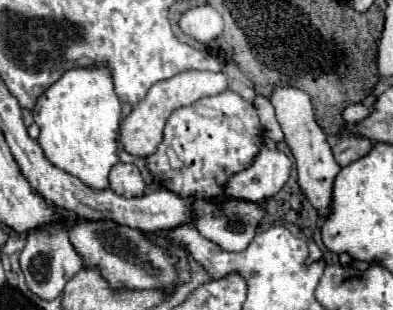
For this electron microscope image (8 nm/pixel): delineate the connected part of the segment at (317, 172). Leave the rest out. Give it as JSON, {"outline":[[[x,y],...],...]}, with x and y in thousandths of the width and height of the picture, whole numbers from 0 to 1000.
{"outline":[[[718,277],[718,284],[697,290],[687,329],[702,355],[702,387],[718,406],[718,426],[728,439],[723,452],[748,497],[753,542],[758,542],[758,594],[763,594],[768,619],[779,626],[779,639],[804,665],[814,697],[830,697],[835,671],[840,671],[840,645],[845,645],[850,568],[865,555],[865,535],[850,516],[835,439],[819,426],[819,413],[804,394],[789,310],[758,284]]]}

